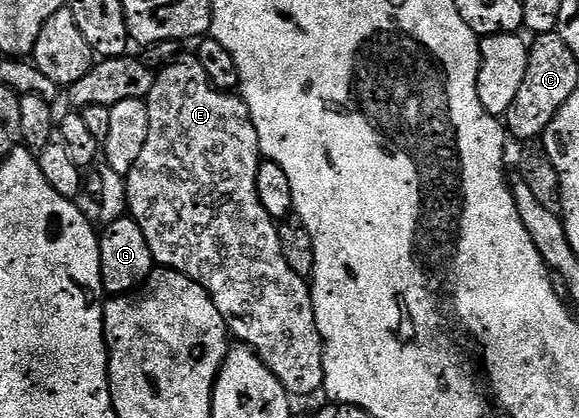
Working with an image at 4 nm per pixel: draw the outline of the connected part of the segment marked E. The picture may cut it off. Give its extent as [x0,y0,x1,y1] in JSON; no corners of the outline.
[125,54,324,396]

